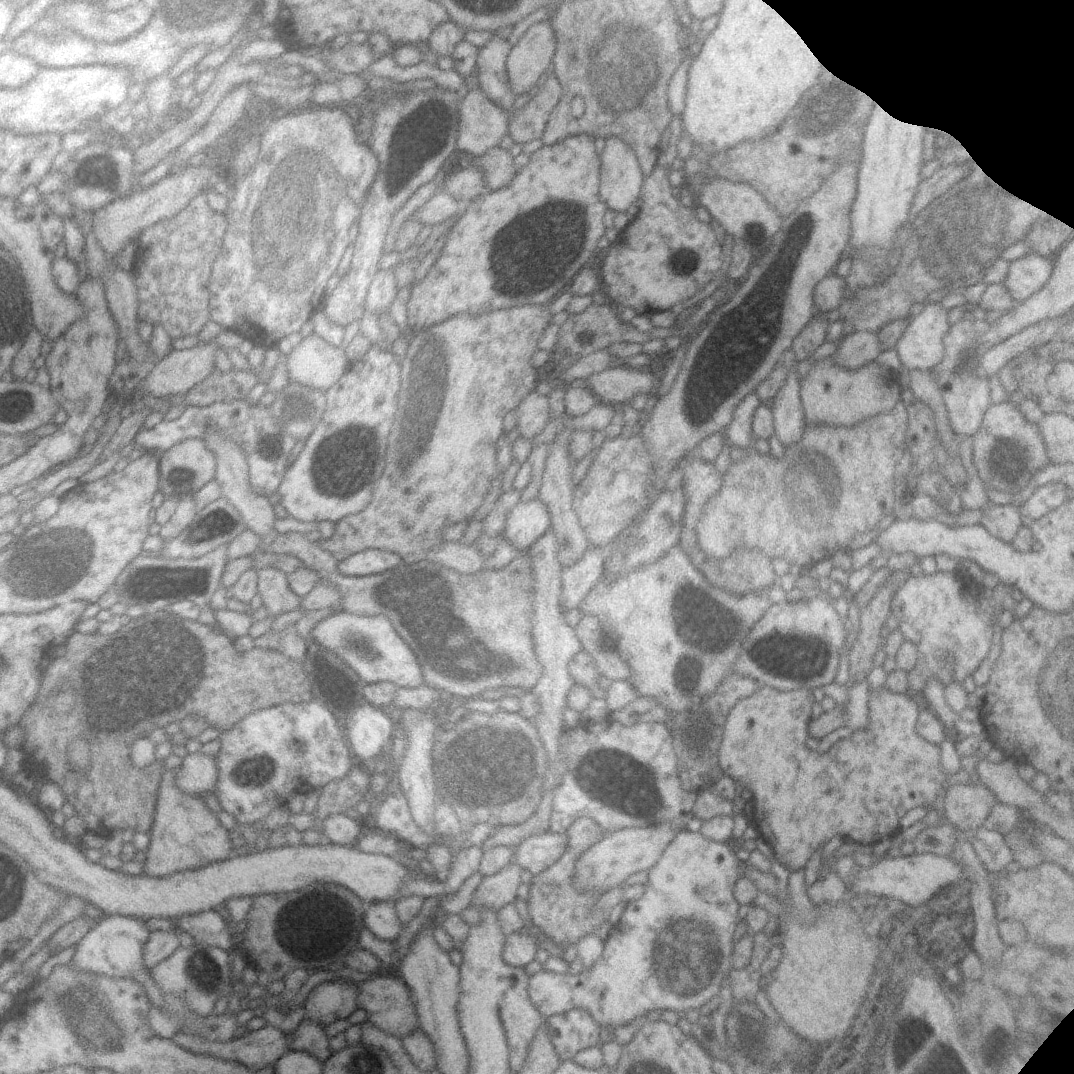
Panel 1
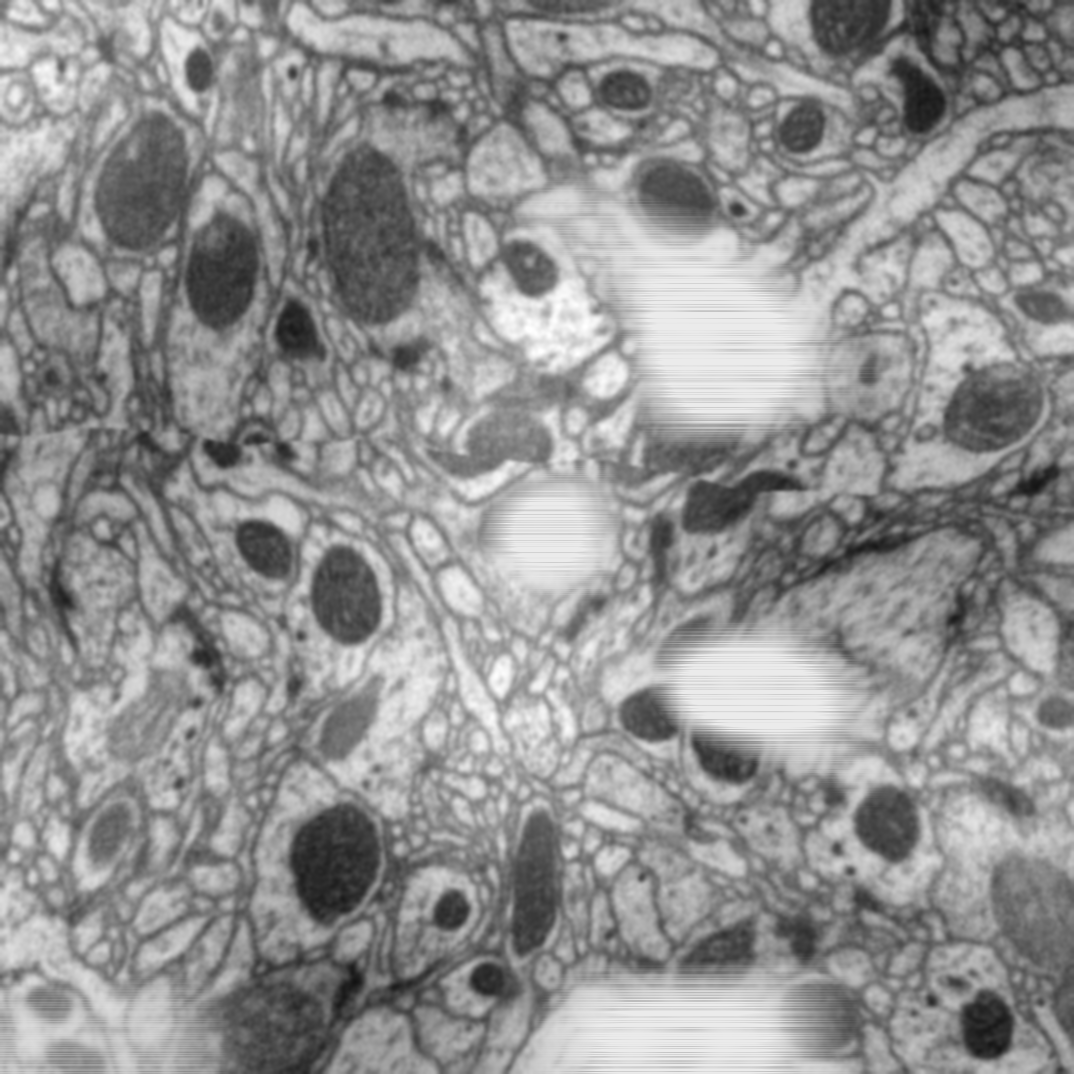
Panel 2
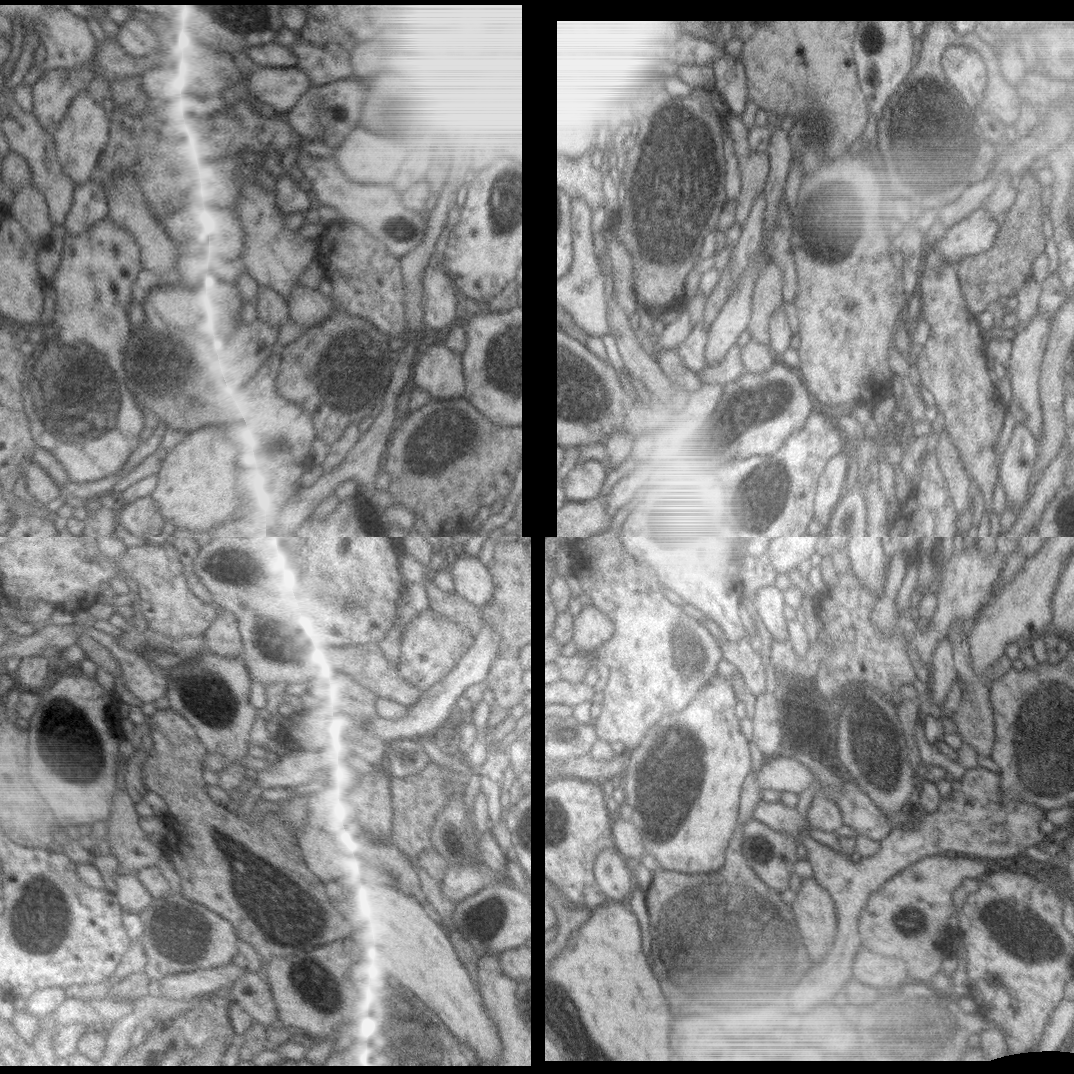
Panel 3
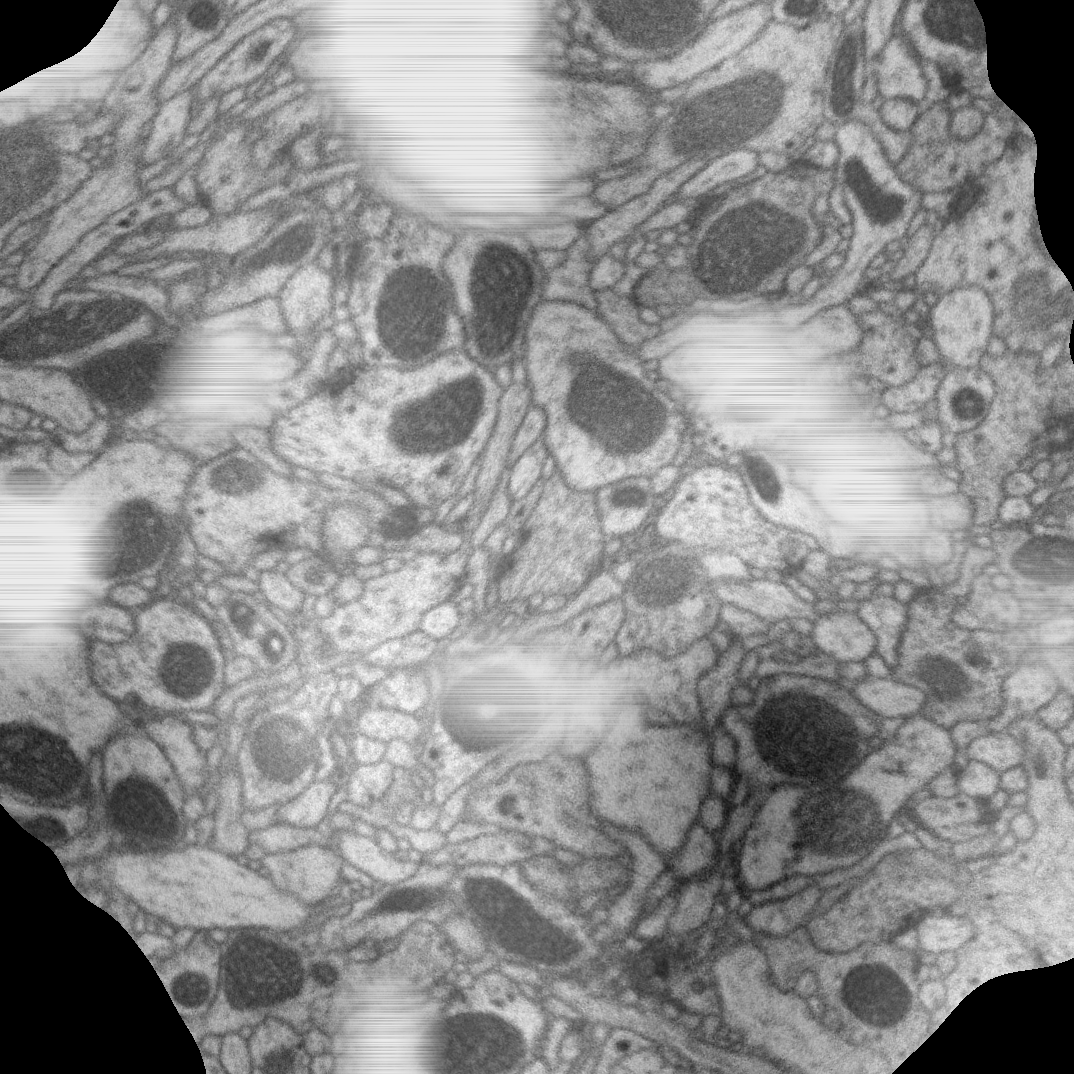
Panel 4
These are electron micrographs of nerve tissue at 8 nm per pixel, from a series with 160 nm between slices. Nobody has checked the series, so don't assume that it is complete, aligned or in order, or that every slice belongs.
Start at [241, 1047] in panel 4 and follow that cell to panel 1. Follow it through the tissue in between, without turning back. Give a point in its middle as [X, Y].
[1065, 440]

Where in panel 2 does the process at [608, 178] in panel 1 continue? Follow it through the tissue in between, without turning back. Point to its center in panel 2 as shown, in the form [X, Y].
[351, 942]

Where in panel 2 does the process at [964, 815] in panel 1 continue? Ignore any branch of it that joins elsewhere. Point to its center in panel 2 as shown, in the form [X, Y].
[987, 721]

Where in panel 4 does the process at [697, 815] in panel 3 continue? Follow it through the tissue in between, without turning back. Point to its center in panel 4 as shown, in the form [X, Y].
[110, 523]

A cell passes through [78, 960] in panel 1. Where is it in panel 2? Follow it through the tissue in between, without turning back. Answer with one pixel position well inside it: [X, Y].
[539, 46]

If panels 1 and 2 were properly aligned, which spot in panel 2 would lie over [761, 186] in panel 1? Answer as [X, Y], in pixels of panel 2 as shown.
[444, 1026]

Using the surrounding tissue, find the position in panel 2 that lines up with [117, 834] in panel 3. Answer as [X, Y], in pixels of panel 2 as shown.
[876, 922]

